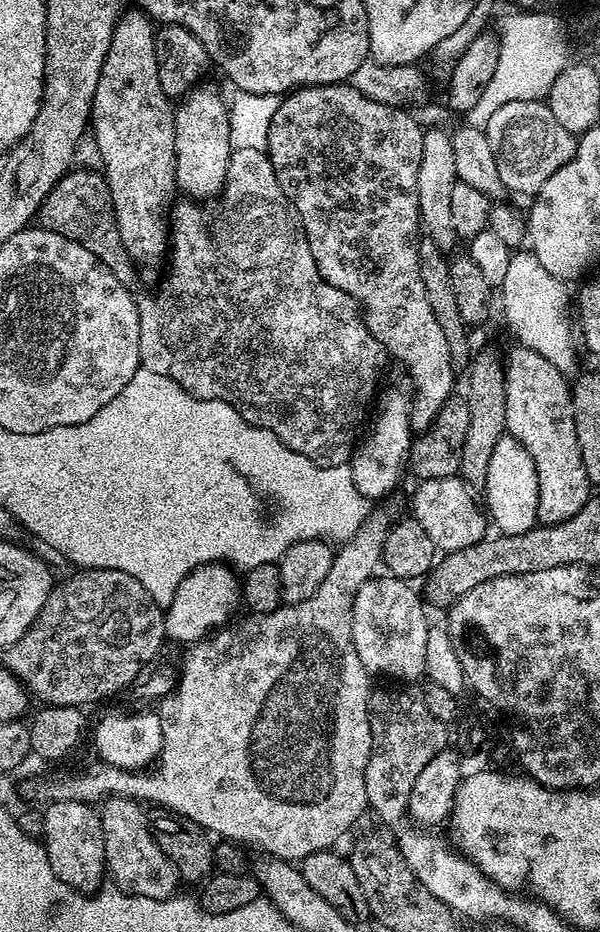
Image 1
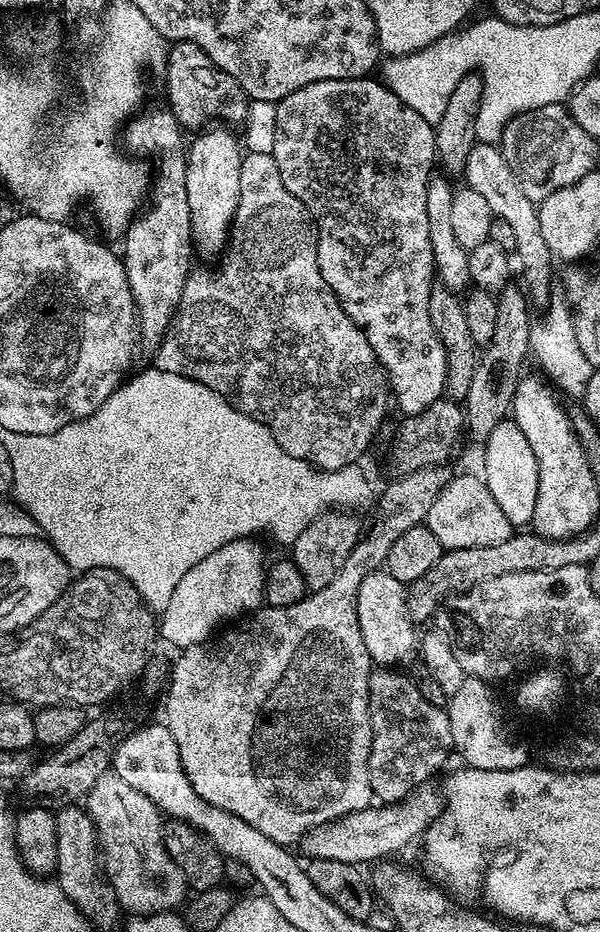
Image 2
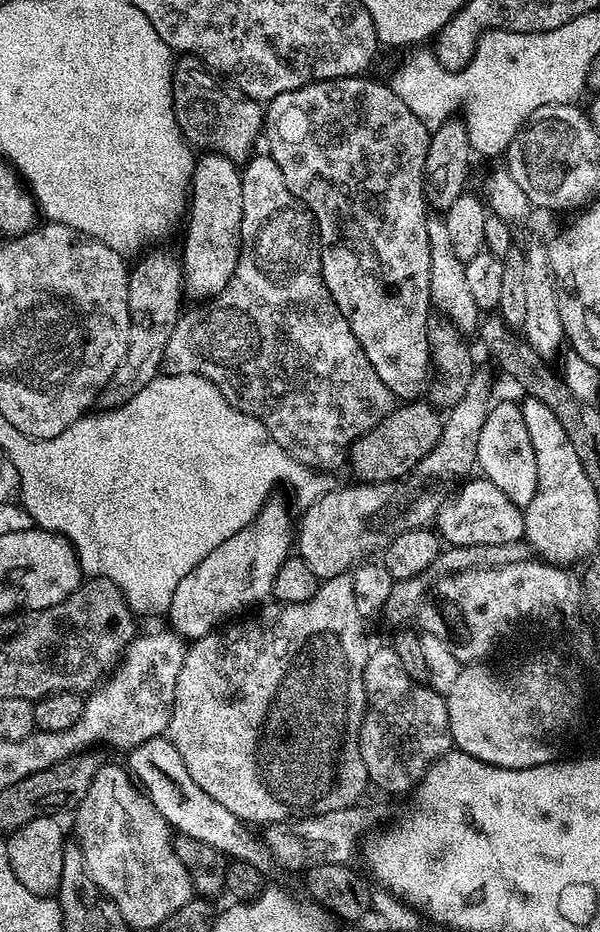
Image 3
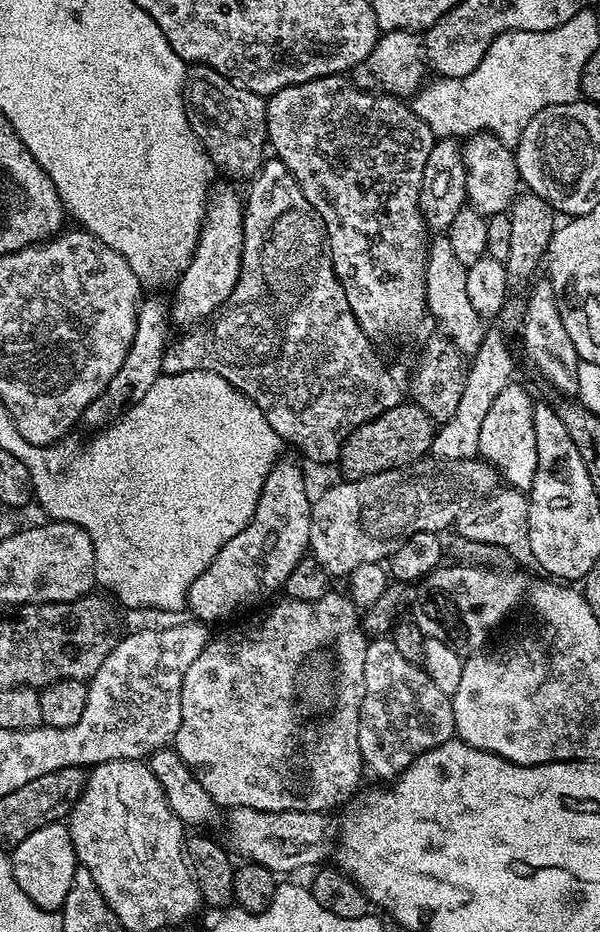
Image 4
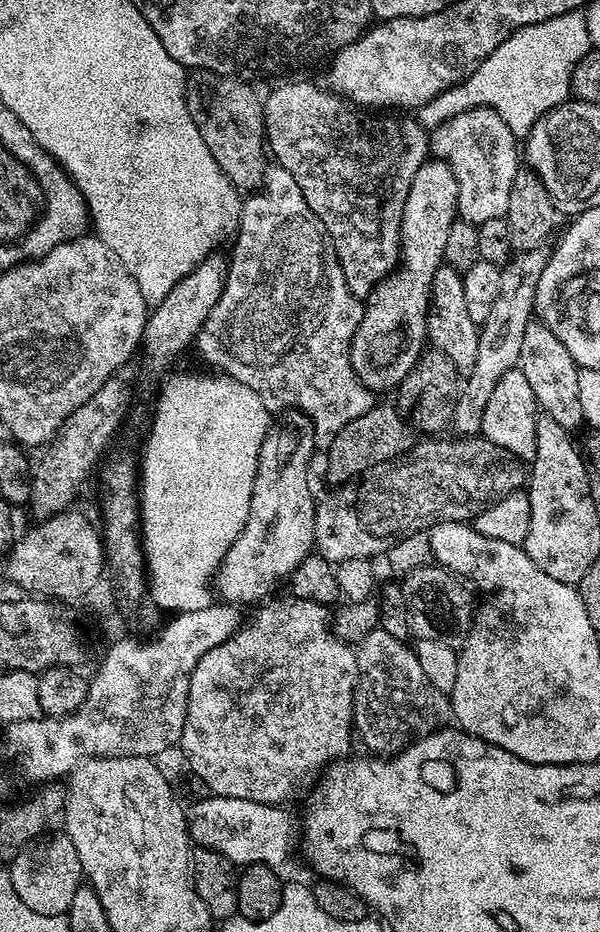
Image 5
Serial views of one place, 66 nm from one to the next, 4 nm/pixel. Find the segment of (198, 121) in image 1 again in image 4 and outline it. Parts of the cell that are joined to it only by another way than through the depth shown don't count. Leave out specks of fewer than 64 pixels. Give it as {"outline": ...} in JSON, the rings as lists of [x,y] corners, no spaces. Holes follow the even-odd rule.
{"outline":[[[224,188],[221,192],[213,191],[208,198],[204,223],[192,260],[174,284],[176,293],[170,299],[170,320],[173,325],[181,324],[181,329],[187,330],[202,324],[219,310],[226,298],[230,298],[240,277],[243,245],[244,204],[241,197],[239,200],[232,188]]]}

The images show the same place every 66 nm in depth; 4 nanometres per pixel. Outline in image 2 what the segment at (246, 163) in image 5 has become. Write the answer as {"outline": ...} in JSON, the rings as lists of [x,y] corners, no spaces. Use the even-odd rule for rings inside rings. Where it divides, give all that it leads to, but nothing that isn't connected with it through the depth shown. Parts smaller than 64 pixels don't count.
{"outline":[[[180,46],[169,47],[166,63],[163,65],[164,88],[168,91],[166,104],[180,123],[181,129],[188,130],[192,120],[204,120],[207,116],[213,116],[216,119],[213,121],[223,122],[228,126],[243,125],[248,117],[250,104],[236,80],[230,78],[221,68],[215,68],[201,48],[191,49],[192,60],[184,57],[183,50],[185,51]]]}

